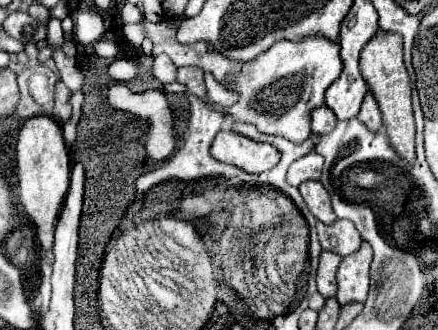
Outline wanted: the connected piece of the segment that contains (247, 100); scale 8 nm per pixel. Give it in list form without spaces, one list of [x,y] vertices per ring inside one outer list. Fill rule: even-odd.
[[[311,36],[301,42],[281,40],[253,62],[241,66],[231,90],[239,96],[237,104],[223,108],[213,104],[207,94],[203,96],[203,102],[213,110],[217,108],[223,116],[231,116],[235,122],[255,124],[263,134],[277,134],[301,144],[311,136],[311,112],[325,104],[323,94],[339,78],[341,70],[343,62],[339,58],[337,42],[329,42],[321,36]]]

